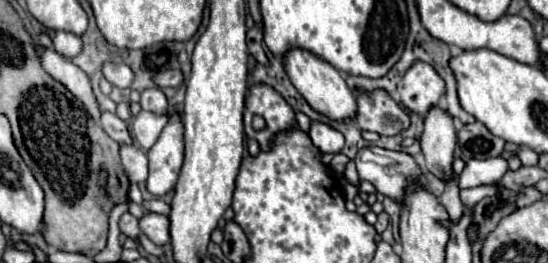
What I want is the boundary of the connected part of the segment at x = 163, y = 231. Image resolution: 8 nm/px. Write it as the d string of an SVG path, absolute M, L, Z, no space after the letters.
M149 213L149 215L139 219L139 227L157 245L167 245L171 241L171 237L169 237L169 219L165 215Z

